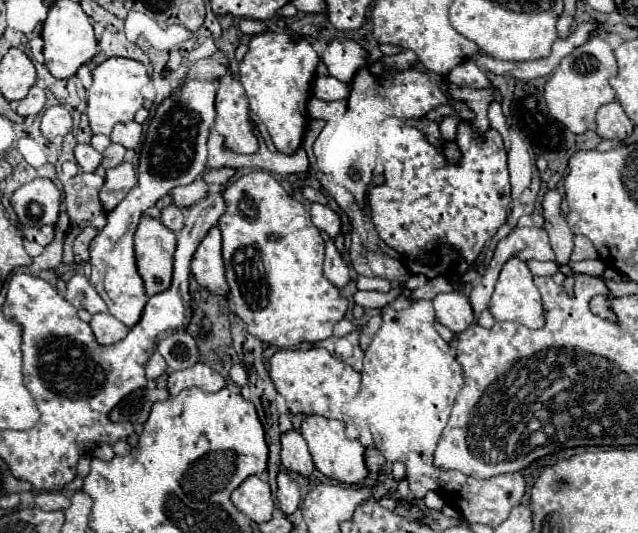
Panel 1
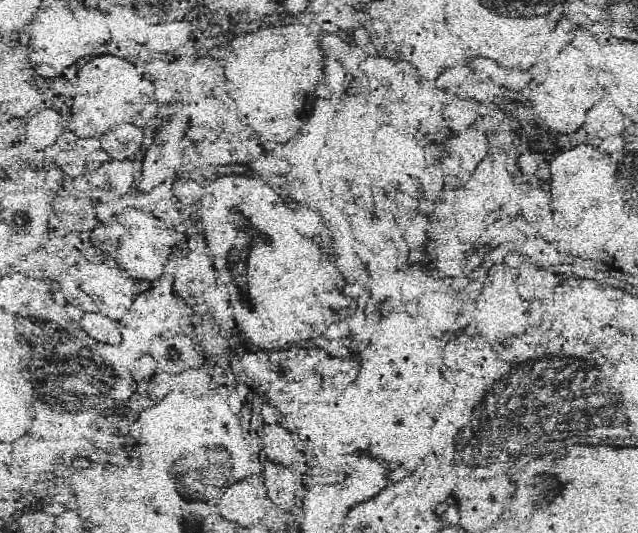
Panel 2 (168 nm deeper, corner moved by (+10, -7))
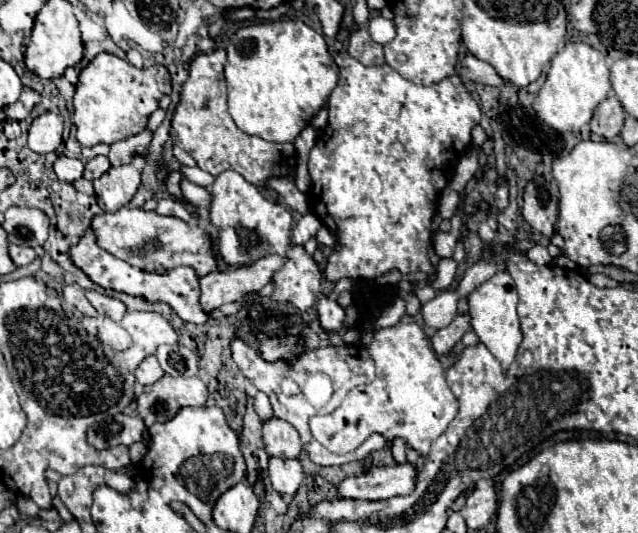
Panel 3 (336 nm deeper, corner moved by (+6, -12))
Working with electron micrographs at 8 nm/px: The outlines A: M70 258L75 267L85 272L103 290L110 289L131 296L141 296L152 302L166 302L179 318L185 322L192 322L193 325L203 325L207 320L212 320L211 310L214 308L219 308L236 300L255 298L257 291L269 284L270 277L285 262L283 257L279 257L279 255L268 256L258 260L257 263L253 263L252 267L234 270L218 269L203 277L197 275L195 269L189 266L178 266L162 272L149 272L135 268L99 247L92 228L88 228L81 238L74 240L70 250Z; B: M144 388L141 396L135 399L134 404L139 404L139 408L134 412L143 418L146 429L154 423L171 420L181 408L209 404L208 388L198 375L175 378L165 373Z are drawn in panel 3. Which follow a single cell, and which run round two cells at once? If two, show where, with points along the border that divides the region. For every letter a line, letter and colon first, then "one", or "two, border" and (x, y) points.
A: two, border (200, 277), (199, 301), (210, 310)
B: one

